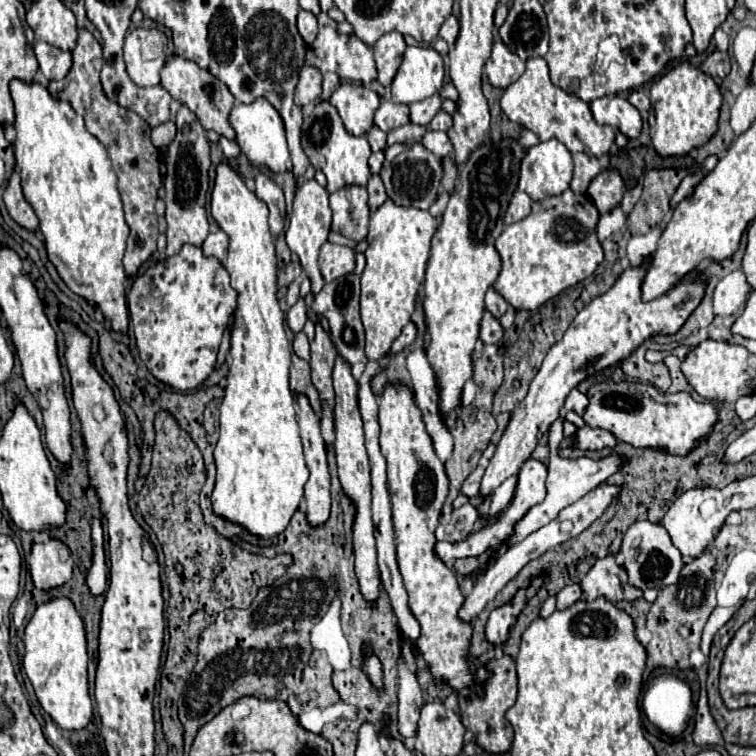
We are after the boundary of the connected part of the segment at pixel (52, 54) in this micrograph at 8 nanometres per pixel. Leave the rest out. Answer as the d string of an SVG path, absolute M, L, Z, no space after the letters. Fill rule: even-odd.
M35 41L33 43L35 57L39 61L41 73L51 81L51 79L63 79L67 71L71 69L71 53L61 51L49 43Z

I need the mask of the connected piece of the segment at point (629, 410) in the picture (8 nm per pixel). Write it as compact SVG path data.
M631 381L595 383L587 391L589 405L583 421L589 427L599 427L617 437L617 441L631 443L633 447L663 447L677 455L687 455L711 433L717 421L715 405L709 401L697 403L689 393L659 393L653 385Z

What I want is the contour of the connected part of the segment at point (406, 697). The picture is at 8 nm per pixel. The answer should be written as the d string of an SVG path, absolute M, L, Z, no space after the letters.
M401 655L399 663L397 663L397 671L399 671L399 733L403 737L411 737L415 735L415 727L419 721L419 707L423 705L423 697L421 697L421 687L417 683L417 675L409 669L407 659Z

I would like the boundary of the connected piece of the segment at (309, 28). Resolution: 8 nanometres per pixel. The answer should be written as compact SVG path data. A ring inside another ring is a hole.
M299 11L297 29L299 29L305 43L313 43L315 37L317 37L317 19L315 19L315 15L309 13L309 11Z

